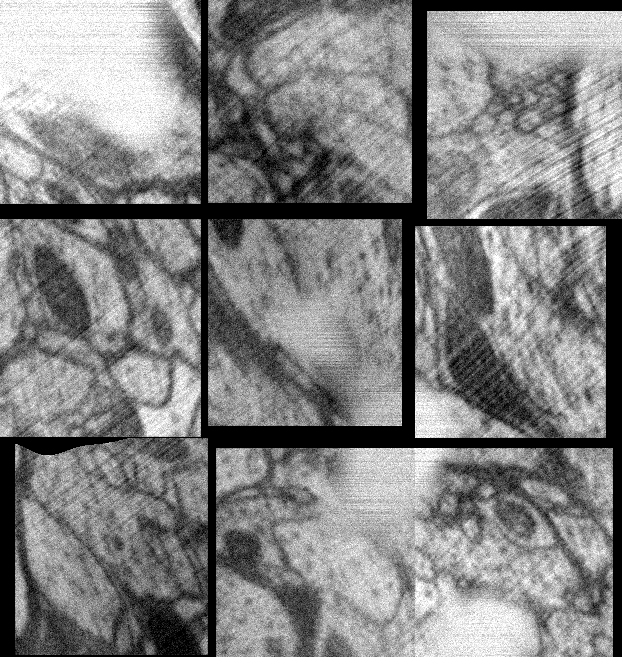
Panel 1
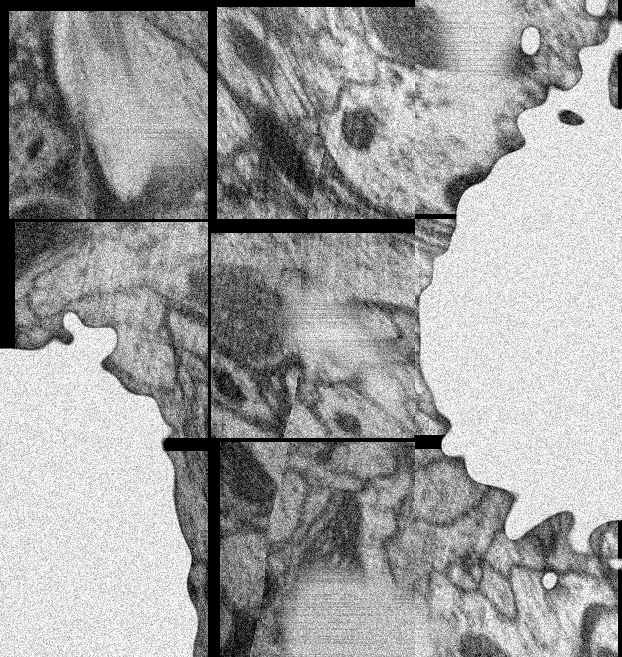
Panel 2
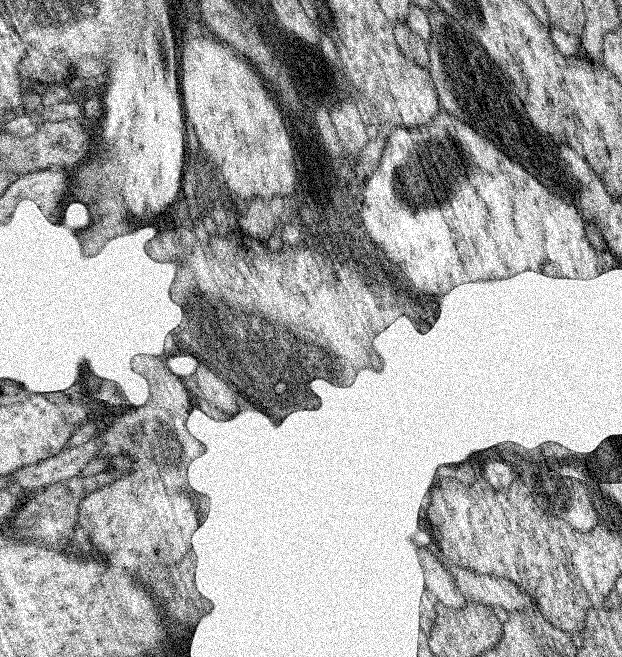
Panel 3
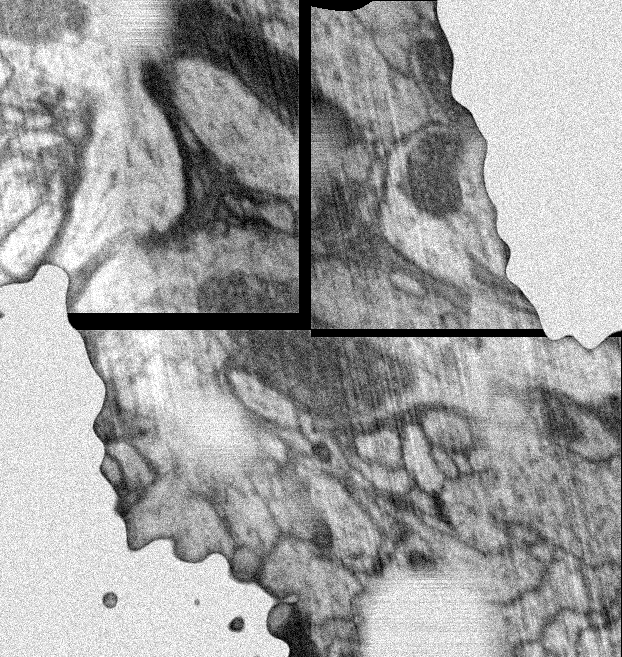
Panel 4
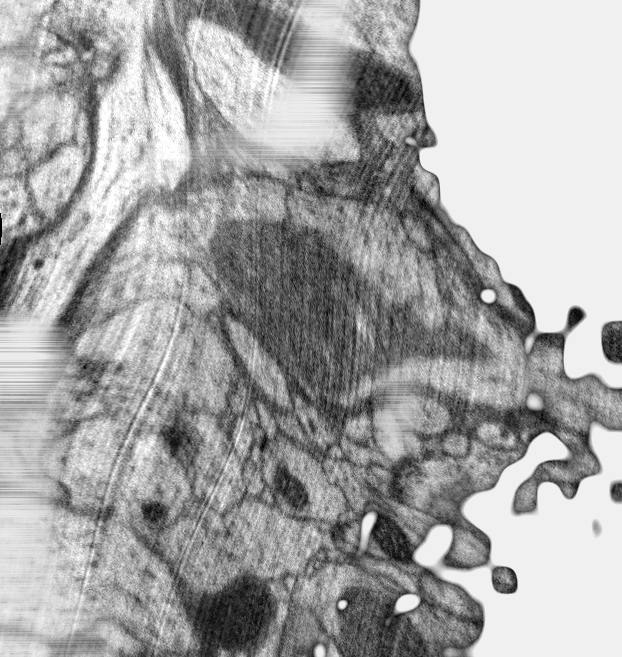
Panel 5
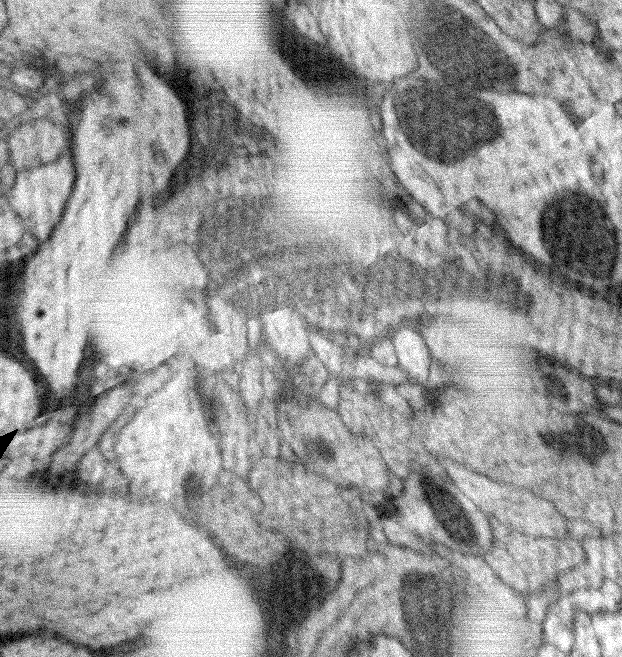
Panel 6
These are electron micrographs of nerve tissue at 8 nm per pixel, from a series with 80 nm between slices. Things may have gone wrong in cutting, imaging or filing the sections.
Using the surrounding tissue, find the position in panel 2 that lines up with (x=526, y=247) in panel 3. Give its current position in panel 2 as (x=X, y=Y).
(x=464, y=128)

